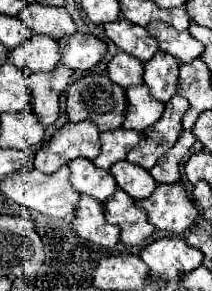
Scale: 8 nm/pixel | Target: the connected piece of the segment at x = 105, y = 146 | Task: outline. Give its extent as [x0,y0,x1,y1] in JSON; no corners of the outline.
[92,128,140,170]

